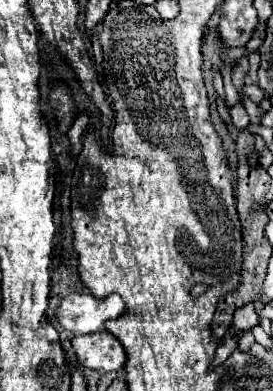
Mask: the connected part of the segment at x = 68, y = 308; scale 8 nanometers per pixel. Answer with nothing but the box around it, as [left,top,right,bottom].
[58,293,126,335]

